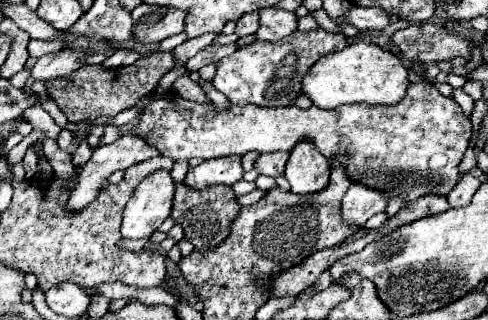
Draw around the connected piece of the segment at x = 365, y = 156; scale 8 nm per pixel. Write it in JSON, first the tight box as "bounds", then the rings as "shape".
{"bounds":[100,81,472,201],"shape":[[[420,81],[412,83],[404,95],[404,99],[396,105],[380,105],[370,107],[368,103],[352,103],[352,105],[340,105],[336,109],[320,109],[312,105],[310,109],[298,109],[294,105],[290,107],[256,107],[256,105],[230,105],[228,109],[218,109],[214,103],[194,103],[188,101],[176,93],[164,95],[162,99],[152,101],[148,107],[144,107],[140,123],[132,127],[130,131],[116,127],[116,125],[104,125],[104,135],[100,137],[100,147],[104,143],[114,143],[120,135],[140,135],[152,143],[164,157],[170,157],[174,161],[182,159],[214,159],[214,157],[226,157],[226,155],[244,155],[248,151],[258,153],[272,153],[272,151],[290,151],[300,139],[312,139],[322,155],[328,159],[334,153],[344,151],[350,155],[348,163],[348,175],[350,179],[360,179],[368,187],[388,191],[392,197],[404,195],[408,201],[434,193],[434,195],[448,195],[450,189],[456,185],[460,173],[458,163],[464,157],[464,151],[468,149],[470,135],[472,135],[472,123],[462,113],[458,103],[454,99],[444,97],[432,83]]]}

